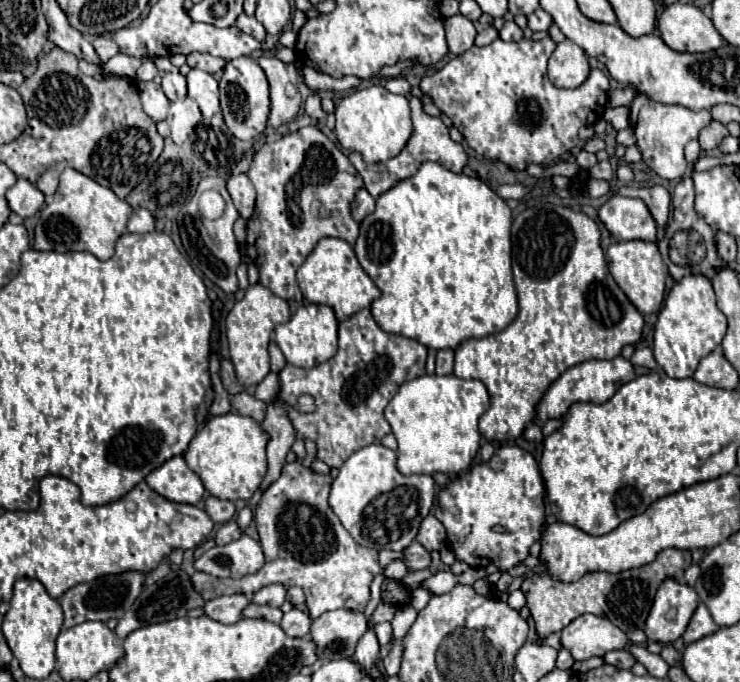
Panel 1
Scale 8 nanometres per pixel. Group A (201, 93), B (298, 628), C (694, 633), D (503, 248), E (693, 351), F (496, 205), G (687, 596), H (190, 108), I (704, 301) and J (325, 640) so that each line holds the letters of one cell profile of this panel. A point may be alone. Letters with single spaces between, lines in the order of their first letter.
A
B
C
D F
E I
G
H
J

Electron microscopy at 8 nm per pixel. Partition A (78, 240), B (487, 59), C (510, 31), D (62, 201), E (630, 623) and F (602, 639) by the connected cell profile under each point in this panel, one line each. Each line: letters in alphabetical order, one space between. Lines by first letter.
A D
B
C
E
F

